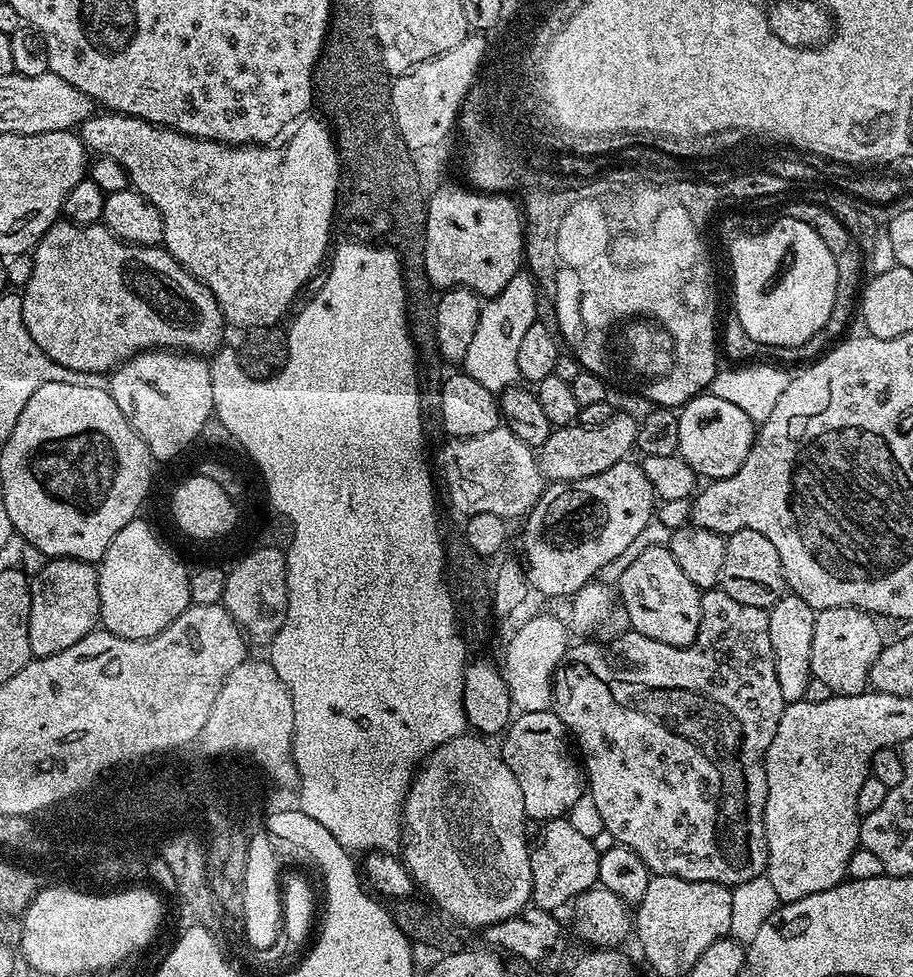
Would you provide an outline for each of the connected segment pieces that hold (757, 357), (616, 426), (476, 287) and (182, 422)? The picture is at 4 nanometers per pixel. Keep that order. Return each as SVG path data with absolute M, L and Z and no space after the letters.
M851 243L846 250L836 254L836 265L838 266L838 282L836 283L836 305L830 310L830 318L826 318L824 328L818 330L818 334L814 334L804 343L802 349L781 349L775 352L775 349L769 348L766 344L754 342L754 338L750 338L750 334L746 334L746 330L742 330L742 322L738 322L738 318L734 314L728 314L722 320L722 352L732 359L732 362L770 362L776 366L788 366L788 363L803 365L805 361L812 362L821 354L828 351L845 335L844 327L848 324L848 319L854 316L854 309L858 304L858 293L862 288L862 279L860 280L860 271L866 268L866 257L861 254L856 244Z
M613 414L602 426L581 428L579 423L566 428L553 427L546 442L538 449L540 472L548 482L571 482L578 478L590 478L610 470L620 460L625 459L636 446L637 417Z
M456 182L453 189L444 188L432 201L431 223L428 231L428 272L437 284L449 284L451 288L469 288L481 298L491 298L499 294L521 271L524 260L525 217L522 208L512 201L508 194L493 195L479 192Z
M153 350L141 352L139 356L120 365L111 373L112 381L106 384L112 393L114 402L118 402L118 410L130 422L130 426L146 442L152 451L153 461L172 460L183 448L196 444L200 431L208 420L214 416L214 390L210 382L210 364L203 356L185 354L175 350Z

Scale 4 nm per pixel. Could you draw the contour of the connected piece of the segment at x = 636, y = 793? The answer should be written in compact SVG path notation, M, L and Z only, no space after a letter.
M719 587L709 588L700 597L700 625L692 644L685 648L670 646L654 638L646 638L631 630L619 633L617 640L609 644L573 643L565 652L563 661L554 673L552 681L552 708L556 717L564 723L565 729L578 749L582 761L582 772L586 777L586 788L590 799L602 814L605 833L617 844L626 846L638 854L648 871L657 876L686 878L690 882L718 882L735 886L750 882L752 878L765 875L768 867L767 834L764 829L764 807L766 806L766 766L765 756L774 730L782 718L786 701L778 686L778 670L774 670L774 650L770 646L769 609L746 606L734 602L730 594Z

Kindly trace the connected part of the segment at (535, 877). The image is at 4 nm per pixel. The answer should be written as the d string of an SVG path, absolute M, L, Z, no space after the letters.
M567 817L547 821L543 825L543 832L536 844L533 845L529 856L531 858L532 899L533 905L544 911L556 912L564 904L568 905L584 893L587 889L597 885L599 874L599 847L595 841L583 837L571 826Z

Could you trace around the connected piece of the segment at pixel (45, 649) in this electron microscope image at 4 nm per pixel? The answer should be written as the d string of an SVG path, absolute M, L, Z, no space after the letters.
M52 558L31 581L30 650L33 657L58 654L70 650L74 642L82 642L86 634L97 631L100 624L100 573L95 563L87 560Z

